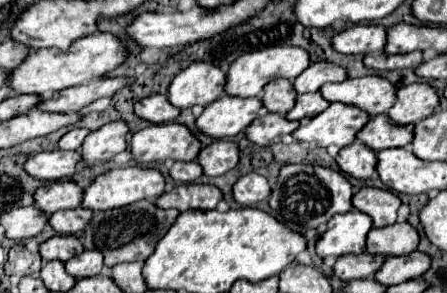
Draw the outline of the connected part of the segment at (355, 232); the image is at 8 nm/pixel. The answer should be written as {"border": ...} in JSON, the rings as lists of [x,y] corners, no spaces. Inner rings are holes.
{"border":[[[348,211],[346,215],[334,215],[326,231],[318,237],[316,255],[318,257],[342,257],[342,255],[362,255],[366,251],[366,235],[372,229],[370,217],[360,211]]]}

